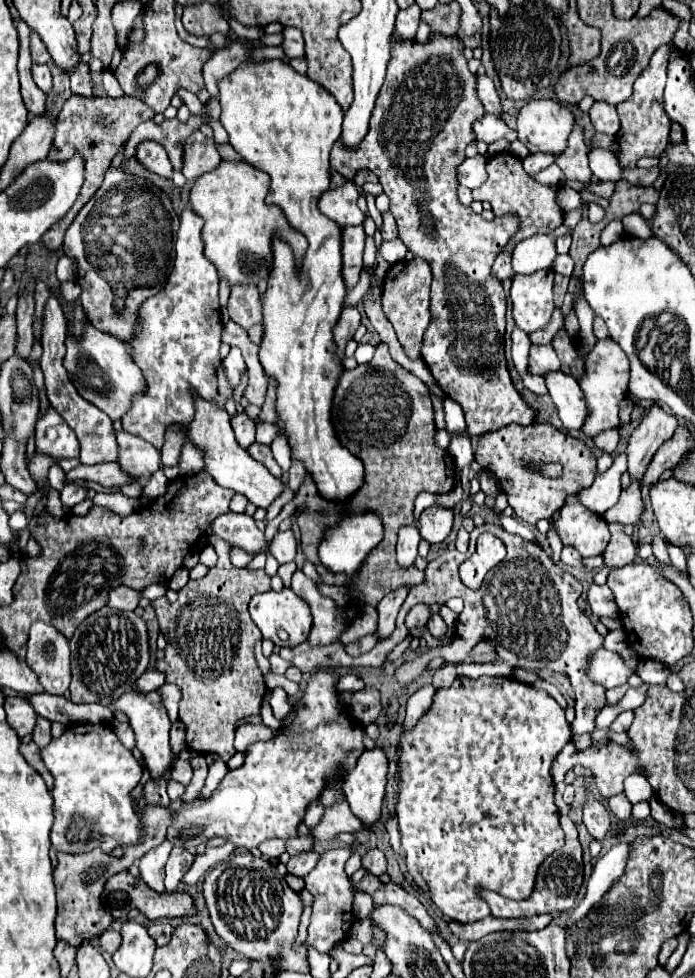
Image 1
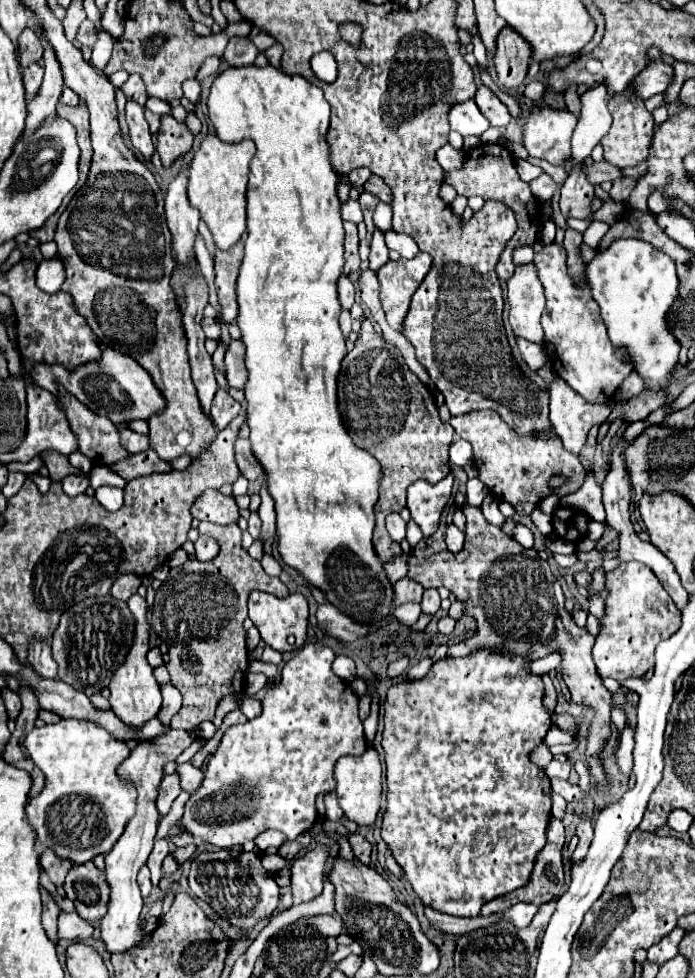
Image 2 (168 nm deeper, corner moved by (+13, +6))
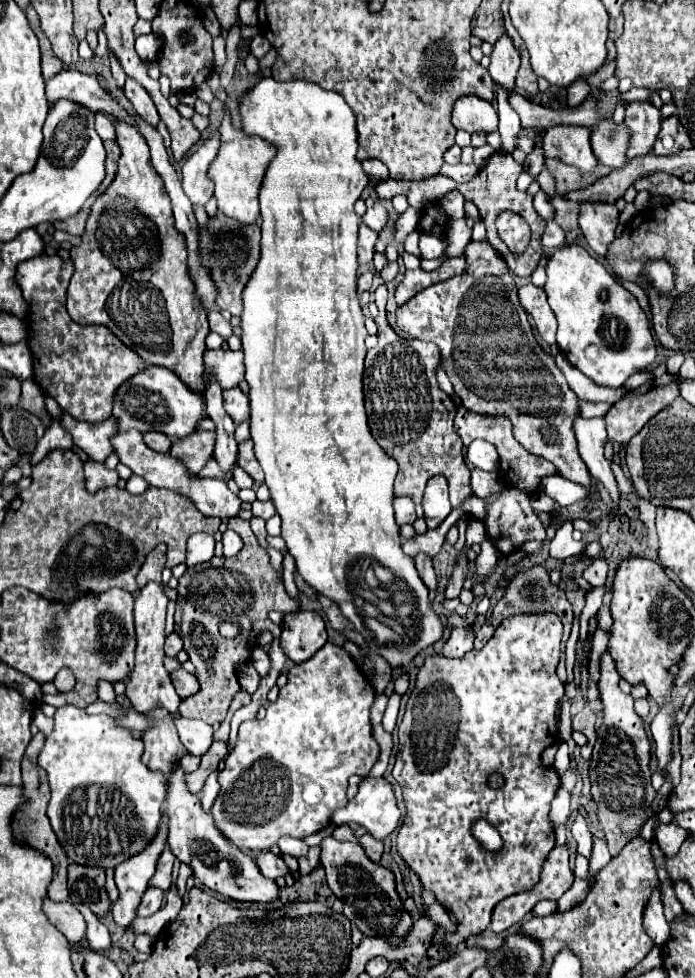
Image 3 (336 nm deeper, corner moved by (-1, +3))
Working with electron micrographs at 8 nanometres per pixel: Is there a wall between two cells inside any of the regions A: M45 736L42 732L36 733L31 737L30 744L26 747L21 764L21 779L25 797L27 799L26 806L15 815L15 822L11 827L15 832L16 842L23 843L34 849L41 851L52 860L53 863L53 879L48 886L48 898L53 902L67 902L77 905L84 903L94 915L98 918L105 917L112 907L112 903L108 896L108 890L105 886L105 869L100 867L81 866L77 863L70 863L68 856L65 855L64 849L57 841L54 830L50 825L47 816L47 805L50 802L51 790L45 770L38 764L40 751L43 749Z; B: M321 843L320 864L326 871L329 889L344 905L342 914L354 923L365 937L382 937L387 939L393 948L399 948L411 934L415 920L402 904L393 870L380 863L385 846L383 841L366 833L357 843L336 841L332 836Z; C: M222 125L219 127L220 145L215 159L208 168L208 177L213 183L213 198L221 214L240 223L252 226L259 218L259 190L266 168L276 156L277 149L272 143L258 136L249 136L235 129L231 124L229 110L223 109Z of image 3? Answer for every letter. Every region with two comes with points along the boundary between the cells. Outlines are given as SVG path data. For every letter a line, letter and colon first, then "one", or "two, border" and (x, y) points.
A: two, border (70, 863), (66, 868), (66, 888), (69, 899)
B: two, border (359, 842), (365, 854), (370, 859), (379, 862)
C: one

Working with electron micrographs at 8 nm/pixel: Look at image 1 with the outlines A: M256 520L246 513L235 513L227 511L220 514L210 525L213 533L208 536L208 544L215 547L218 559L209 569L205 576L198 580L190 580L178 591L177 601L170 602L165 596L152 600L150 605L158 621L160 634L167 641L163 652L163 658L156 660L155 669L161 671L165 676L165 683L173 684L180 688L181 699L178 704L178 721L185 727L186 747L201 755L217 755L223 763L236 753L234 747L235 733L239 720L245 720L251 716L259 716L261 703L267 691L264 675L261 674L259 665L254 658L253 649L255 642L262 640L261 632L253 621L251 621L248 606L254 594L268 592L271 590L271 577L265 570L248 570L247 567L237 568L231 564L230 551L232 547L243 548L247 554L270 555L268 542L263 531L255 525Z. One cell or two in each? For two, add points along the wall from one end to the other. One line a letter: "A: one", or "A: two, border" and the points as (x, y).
A: two, border (212, 534), (217, 534), (232, 546)

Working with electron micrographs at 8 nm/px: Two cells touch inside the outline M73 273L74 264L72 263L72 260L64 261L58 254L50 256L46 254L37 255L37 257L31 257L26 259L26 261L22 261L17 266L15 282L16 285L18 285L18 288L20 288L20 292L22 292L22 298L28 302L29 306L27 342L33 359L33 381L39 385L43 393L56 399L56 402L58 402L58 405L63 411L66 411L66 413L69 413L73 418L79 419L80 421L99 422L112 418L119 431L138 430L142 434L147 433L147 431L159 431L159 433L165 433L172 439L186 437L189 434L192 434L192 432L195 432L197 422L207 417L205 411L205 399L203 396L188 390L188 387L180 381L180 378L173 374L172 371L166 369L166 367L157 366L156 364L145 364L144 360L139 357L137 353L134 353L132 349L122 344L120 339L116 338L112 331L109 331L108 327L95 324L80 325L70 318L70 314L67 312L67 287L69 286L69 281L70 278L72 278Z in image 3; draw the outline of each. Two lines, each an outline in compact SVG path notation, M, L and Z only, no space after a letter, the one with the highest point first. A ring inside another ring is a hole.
M58 254L37 255L17 266L15 282L29 306L27 342L33 359L33 381L43 393L56 399L61 409L73 418L89 422L105 421L110 418L116 389L136 375L136 372L147 367L147 364L137 353L122 344L108 327L95 324L80 325L70 318L67 312L67 287L73 273L72 260L64 261Z
M147 364L143 370L127 379L113 396L110 418L119 431L159 431L173 438L186 437L195 432L197 422L207 417L205 399L188 390L177 375L166 367Z

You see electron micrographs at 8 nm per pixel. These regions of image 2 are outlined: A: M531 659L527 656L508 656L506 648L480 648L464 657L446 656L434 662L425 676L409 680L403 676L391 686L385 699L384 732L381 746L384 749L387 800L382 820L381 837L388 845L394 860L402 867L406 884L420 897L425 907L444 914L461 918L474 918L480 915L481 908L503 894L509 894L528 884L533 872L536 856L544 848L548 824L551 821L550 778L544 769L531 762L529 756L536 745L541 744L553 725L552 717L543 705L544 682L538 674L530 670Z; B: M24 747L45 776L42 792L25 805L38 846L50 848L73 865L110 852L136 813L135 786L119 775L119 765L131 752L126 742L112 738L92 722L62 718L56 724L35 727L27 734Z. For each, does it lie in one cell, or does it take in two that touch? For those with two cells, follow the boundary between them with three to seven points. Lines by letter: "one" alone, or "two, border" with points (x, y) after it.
A: one
B: one

